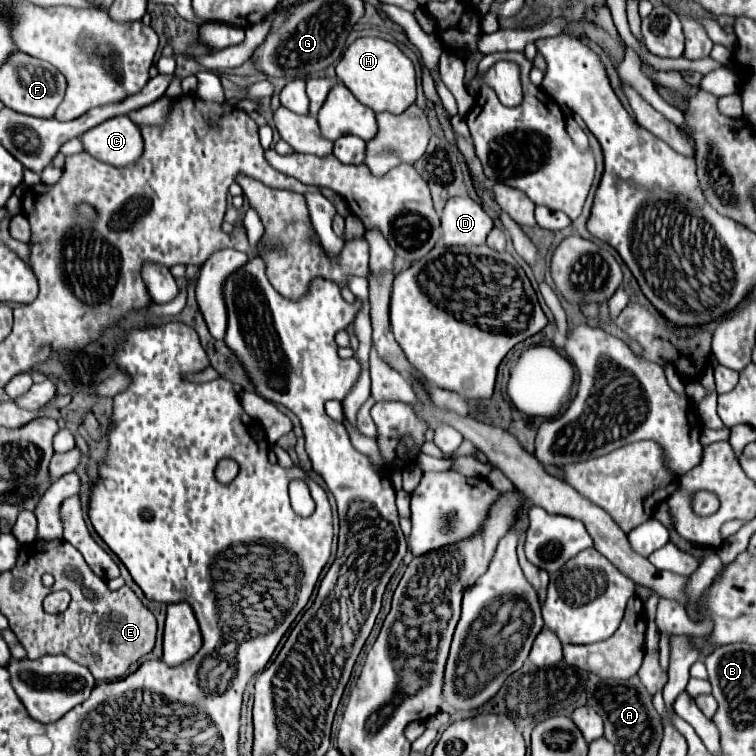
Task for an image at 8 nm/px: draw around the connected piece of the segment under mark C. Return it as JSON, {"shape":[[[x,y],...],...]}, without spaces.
{"shape":[[[127,115],[111,117],[89,129],[83,133],[81,143],[89,155],[115,167],[135,163],[143,153],[141,131]]]}

